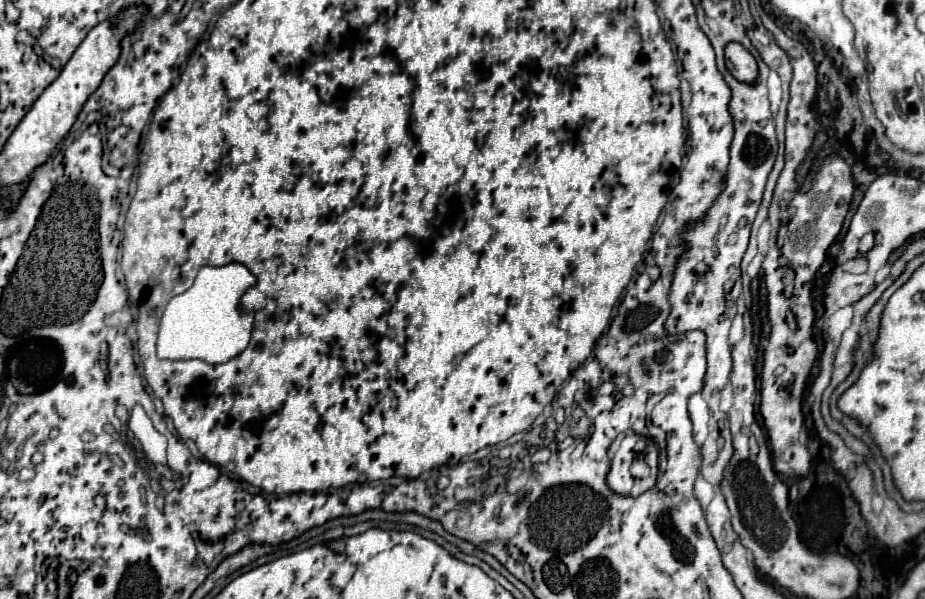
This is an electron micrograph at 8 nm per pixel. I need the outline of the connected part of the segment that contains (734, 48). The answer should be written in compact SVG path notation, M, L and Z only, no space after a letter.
M727 43L725 45L725 63L729 73L743 81L743 83L753 83L757 79L757 65L753 55L741 45L741 43Z

